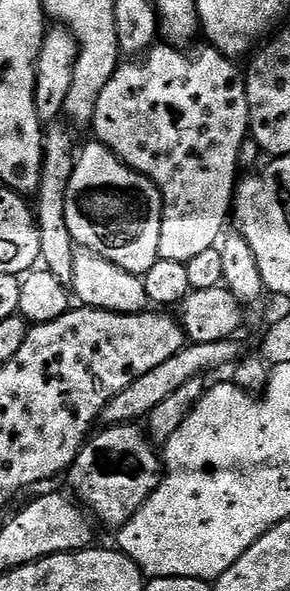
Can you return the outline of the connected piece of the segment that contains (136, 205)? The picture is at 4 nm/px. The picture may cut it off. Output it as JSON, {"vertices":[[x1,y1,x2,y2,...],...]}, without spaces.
{"vertices":[[91,143,79,150,76,166,70,175,70,187,66,187,66,227,70,227,73,241,81,249,89,249,94,255,114,263,122,271,142,275,160,260,158,235,162,235,162,199,158,187,138,171,115,157,105,145]]}

